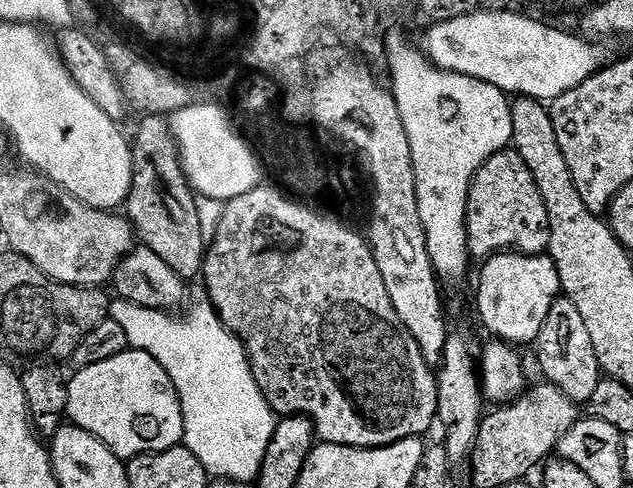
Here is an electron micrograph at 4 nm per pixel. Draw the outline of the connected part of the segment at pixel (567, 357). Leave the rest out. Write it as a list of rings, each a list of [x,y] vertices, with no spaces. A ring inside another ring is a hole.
[[[558,297],[553,303],[551,310],[547,313],[547,319],[543,323],[540,335],[535,344],[537,359],[541,367],[542,375],[548,382],[571,397],[579,404],[586,404],[598,381],[603,377],[601,366],[598,365],[598,357],[591,342],[591,335],[570,299]]]

